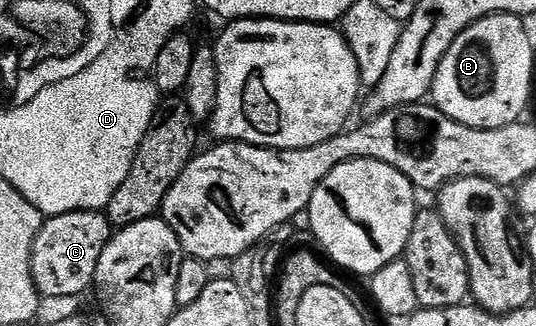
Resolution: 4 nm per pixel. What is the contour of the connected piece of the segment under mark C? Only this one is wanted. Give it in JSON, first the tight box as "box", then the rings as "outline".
{"box":[32,211,114,299],"outline":[[[71,211],[45,218],[40,232],[32,242],[32,276],[41,296],[48,299],[68,299],[91,288],[96,281],[102,249],[112,240],[114,228],[107,214],[99,211]]]}

